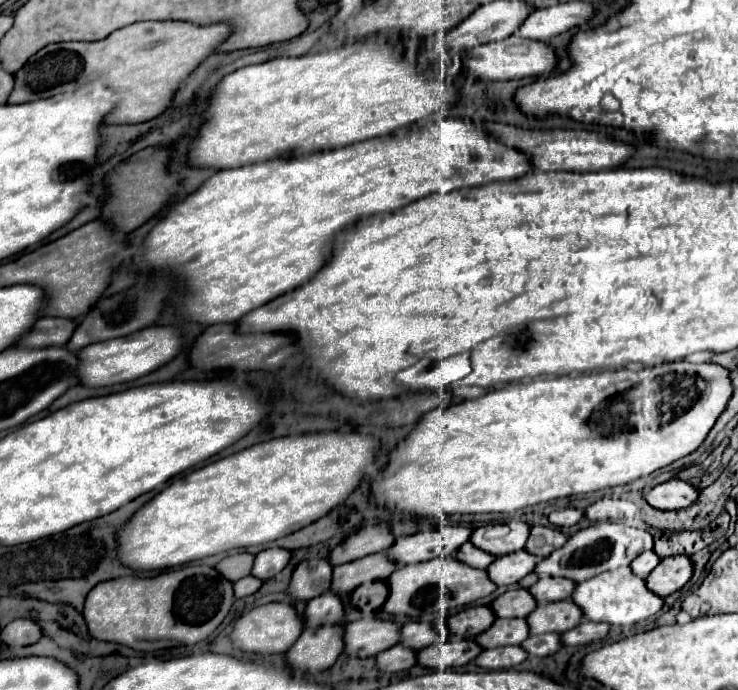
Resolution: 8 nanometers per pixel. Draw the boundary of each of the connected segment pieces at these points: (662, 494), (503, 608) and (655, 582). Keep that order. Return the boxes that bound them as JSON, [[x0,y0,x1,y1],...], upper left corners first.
[[647,478,699,510],[491,588,537,618],[647,556,693,596]]

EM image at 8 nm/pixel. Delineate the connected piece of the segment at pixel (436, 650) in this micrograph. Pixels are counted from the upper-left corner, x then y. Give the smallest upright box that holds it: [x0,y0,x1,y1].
[419,638,483,670]

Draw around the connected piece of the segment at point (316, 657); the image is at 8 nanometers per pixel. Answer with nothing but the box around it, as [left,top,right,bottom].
[287,624,343,672]

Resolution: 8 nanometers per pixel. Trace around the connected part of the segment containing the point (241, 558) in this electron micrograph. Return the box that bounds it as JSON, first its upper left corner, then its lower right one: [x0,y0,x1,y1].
[217,552,255,582]

